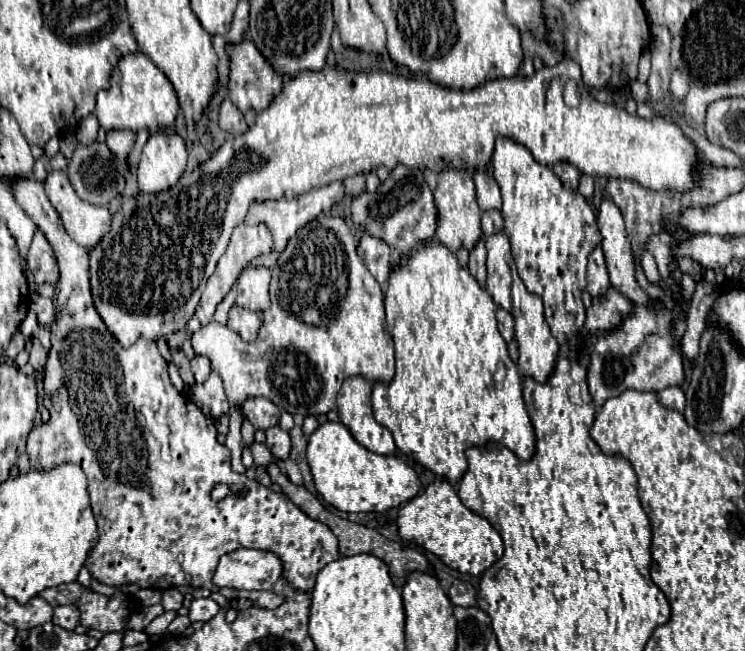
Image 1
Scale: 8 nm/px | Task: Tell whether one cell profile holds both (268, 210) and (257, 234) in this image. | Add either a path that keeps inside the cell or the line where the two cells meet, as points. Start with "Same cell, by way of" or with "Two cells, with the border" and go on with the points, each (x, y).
Two cells, with the border (243, 224), (252, 226), (264, 223), (273, 235), (272, 252), (256, 257), (246, 267)

